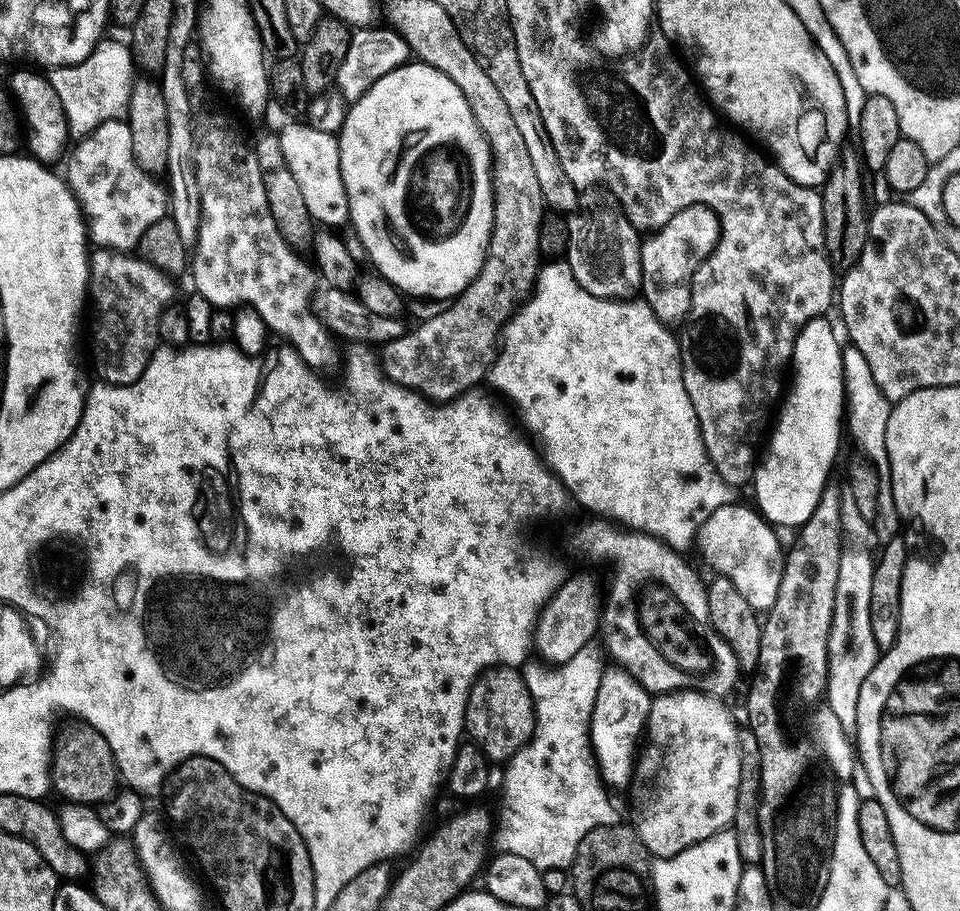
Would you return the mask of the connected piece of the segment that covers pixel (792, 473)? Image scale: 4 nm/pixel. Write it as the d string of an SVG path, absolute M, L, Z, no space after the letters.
M814 318L801 330L792 351L790 380L791 376L792 389L787 389L779 405L780 417L768 453L763 453L754 469L754 504L769 524L796 530L814 514L814 506L818 506L818 498L829 483L832 462L840 452L842 417L846 412L844 353L828 318Z

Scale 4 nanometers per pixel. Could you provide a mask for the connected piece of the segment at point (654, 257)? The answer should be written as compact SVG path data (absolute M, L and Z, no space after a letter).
M671 224L653 233L638 252L638 270L642 272L644 302L651 307L657 320L665 326L681 323L692 305L692 277L688 275L688 252L686 242L692 240L692 224Z

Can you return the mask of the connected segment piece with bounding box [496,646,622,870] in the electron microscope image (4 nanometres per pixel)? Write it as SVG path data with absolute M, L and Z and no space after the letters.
M585 646L569 660L551 666L547 663L532 664L523 669L524 681L534 702L536 720L548 720L548 740L529 740L515 758L507 761L506 768L512 771L512 780L504 784L504 808L508 812L500 816L496 844L501 853L509 852L531 860L541 870L567 869L578 850L578 842L582 842L587 832L598 826L621 823L622 820L619 810L608 797L609 789L601 777L591 739L580 740L580 724L576 724L576 720L564 720L564 704L594 704L598 698L598 686L606 664L600 661L599 650L592 647Z

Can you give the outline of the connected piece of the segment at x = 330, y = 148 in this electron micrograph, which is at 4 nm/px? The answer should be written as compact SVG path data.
M307 122L288 123L292 124L278 132L282 142L282 158L286 158L286 166L290 166L290 174L294 174L302 197L306 198L306 210L310 210L313 221L321 225L347 225L350 220L348 195L342 182L339 139L330 134L322 134L322 130L314 130Z

